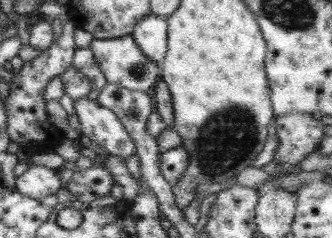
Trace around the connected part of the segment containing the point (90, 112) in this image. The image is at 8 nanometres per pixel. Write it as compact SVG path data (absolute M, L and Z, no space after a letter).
M91 98L77 100L75 109L82 125L83 134L95 140L97 144L105 148L110 154L119 156L126 161L139 154L139 147L135 137L129 132L128 127L120 120L120 117L111 108L103 107L101 102Z

